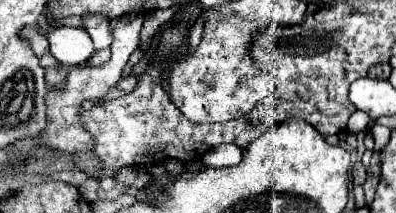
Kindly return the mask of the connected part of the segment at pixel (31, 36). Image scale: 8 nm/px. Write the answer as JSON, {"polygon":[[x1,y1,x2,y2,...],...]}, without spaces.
{"polygon":[[24,29,22,31,22,39,26,39,34,51,36,57,42,57,44,51,48,51,48,39,42,31,36,31,36,29]]}

